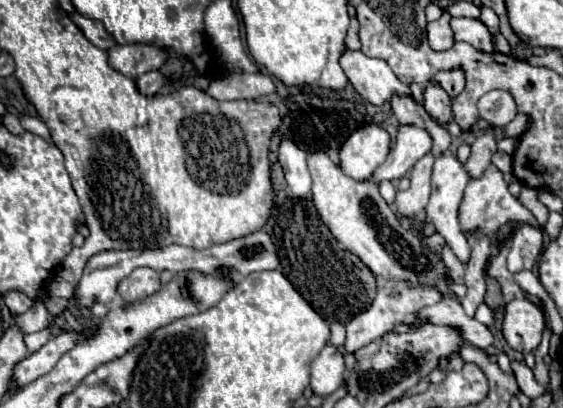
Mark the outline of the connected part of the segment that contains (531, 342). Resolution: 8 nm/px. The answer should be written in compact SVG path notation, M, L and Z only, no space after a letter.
M514 298L506 304L502 334L510 348L528 354L542 340L544 314L528 298Z

